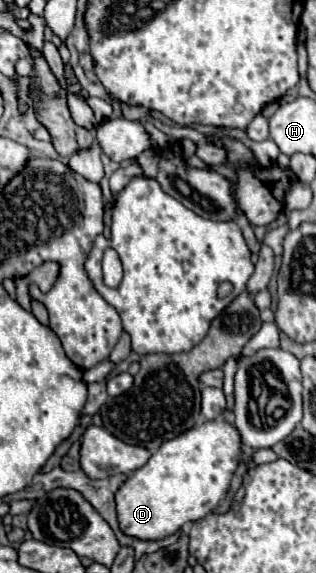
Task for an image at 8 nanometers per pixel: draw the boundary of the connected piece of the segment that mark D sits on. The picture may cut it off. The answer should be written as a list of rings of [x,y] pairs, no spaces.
[[[225,420],[193,426],[181,436],[163,442],[149,462],[137,468],[115,492],[121,532],[137,540],[163,540],[175,534],[185,522],[201,520],[227,496],[239,456],[239,432]]]

